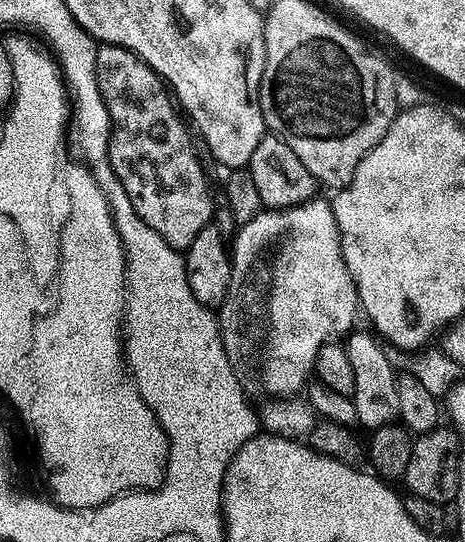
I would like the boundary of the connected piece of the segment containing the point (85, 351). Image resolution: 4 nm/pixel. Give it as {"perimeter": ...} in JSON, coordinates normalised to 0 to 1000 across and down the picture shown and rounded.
{"perimeter":[[[206,354],[206,365],[200,369],[200,400],[191,419],[183,419],[174,411],[161,415],[144,415],[144,430],[135,430],[135,555],[127,555],[127,570],[118,570],[118,585],[101,585],[101,592],[92,592],[92,600],[84,600],[84,614],[75,614],[75,696],[84,696],[84,725],[75,725],[75,747],[47,747],[52,753],[52,769],[65,777],[80,803],[86,804],[90,825],[80,832],[80,849],[92,856],[92,873],[101,878],[101,895],[110,900],[108,915],[114,919],[118,930],[133,932],[138,939],[204,939],[211,932],[234,928],[247,917],[260,917],[269,910],[284,906],[323,906],[351,893],[351,882],[359,878],[359,849],[363,847],[363,817],[355,803],[355,795],[346,788],[346,780],[333,771],[333,762],[316,745],[303,736],[299,718],[290,710],[284,690],[277,686],[269,672],[269,637],[260,627],[260,616],[269,607],[269,469],[265,463],[265,443],[252,434],[252,419],[239,402],[234,378],[226,375],[226,363]]]}

